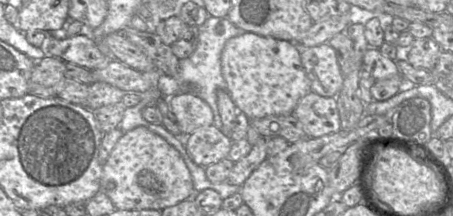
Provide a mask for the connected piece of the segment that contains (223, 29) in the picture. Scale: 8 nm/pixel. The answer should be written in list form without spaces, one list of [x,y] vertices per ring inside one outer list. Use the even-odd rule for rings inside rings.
[[[209,16],[208,19],[198,27],[199,40],[195,51],[191,56],[179,60],[179,70],[176,76],[167,76],[161,74],[158,80],[158,88],[150,88],[141,94],[142,100],[134,107],[126,108],[123,119],[119,124],[119,129],[123,133],[128,132],[136,127],[143,126],[148,128],[151,132],[161,136],[170,145],[172,145],[182,156],[185,164],[187,165],[193,180],[195,192],[201,192],[205,189],[215,190],[221,196],[222,200],[240,193],[241,187],[230,184],[229,182],[213,183],[208,180],[205,173],[206,167],[201,167],[194,163],[185,147],[185,137],[188,135],[173,135],[162,124],[156,125],[146,121],[142,115],[142,111],[147,106],[156,106],[156,102],[161,98],[170,98],[177,94],[195,94],[204,100],[212,109],[214,122],[213,125],[222,130],[222,120],[217,106],[217,90],[226,89],[225,80],[222,75],[221,68],[221,54],[226,42],[236,36],[239,36],[246,31],[235,26],[227,17],[217,18]]]

